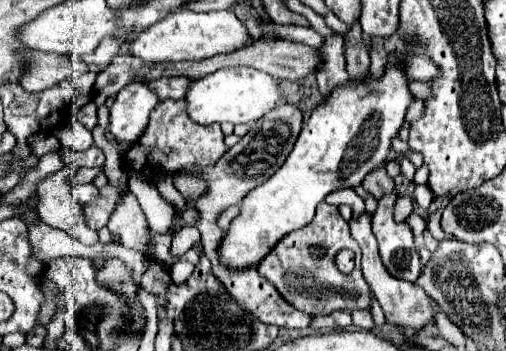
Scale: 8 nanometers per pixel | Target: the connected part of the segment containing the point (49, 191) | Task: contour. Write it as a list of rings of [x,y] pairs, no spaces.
[[[61,168],[37,186],[37,194],[41,196],[39,212],[45,224],[61,228],[75,236],[79,242],[91,246],[97,242],[97,232],[87,228],[87,224],[83,222],[81,204],[71,198],[71,186],[65,182],[73,172],[75,170]]]

